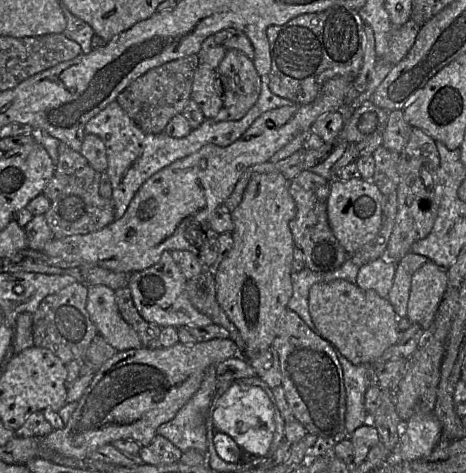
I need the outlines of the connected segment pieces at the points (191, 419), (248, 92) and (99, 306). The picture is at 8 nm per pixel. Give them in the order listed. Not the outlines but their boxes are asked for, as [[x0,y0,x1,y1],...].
[[157,367,216,455],[216,50,262,112],[86,285,143,351]]

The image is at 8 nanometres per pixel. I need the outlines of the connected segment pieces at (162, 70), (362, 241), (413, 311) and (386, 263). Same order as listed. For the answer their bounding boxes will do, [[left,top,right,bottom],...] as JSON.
[[116,54,200,133],[327,179,382,256],[407,261,447,328],[356,255,396,298]]

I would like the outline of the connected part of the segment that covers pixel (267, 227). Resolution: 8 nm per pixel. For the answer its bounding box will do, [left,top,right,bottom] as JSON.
[215,172,296,358]

